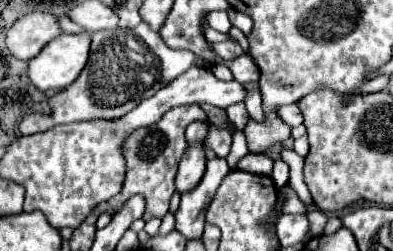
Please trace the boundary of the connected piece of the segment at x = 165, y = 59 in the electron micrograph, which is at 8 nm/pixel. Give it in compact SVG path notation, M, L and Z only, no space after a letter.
M140 23L134 29L112 29L98 31L92 35L90 57L82 71L82 75L68 85L64 91L56 93L48 105L50 115L28 113L18 123L20 133L42 133L52 129L54 125L72 123L72 121L92 121L92 119L118 119L132 111L140 101L152 97L154 91L172 83L178 75L182 75L196 61L190 51L174 51L168 49L166 43L154 33L146 23Z

